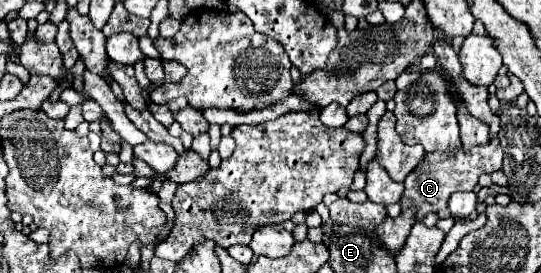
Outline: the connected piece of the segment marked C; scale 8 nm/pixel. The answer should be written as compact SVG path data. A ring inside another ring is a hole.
M490 138L488 146L476 146L471 150L458 148L456 152L428 152L424 158L424 164L416 168L416 172L410 172L404 186L404 196L400 200L402 210L416 208L414 220L420 222L428 212L438 212L448 206L448 200L454 192L472 192L478 184L480 174L490 174L502 168L502 146L498 138Z

